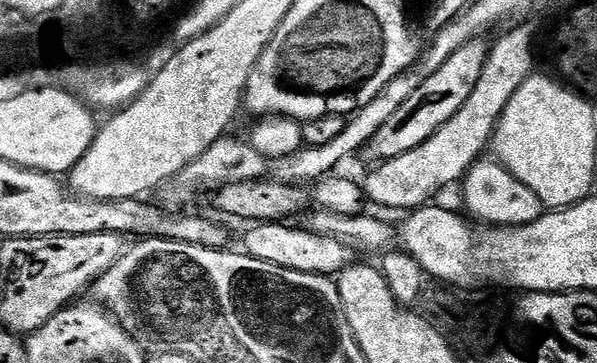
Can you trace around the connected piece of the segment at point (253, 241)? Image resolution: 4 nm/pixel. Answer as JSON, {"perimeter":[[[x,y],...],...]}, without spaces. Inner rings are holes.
{"perimeter":[[[262,222],[247,227],[244,234],[243,253],[252,258],[266,260],[266,264],[278,264],[278,268],[290,268],[294,272],[326,274],[335,276],[348,269],[357,261],[357,251],[344,242],[330,236],[313,234],[307,228],[295,230],[292,224],[284,222]]]}

